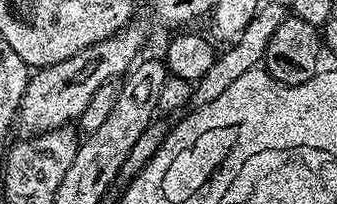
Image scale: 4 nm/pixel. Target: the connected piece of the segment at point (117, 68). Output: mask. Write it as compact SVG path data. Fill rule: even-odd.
M130 23L107 39L91 43L91 47L83 47L75 55L71 55L71 59L63 59L61 63L36 70L30 76L27 91L23 91L23 99L17 108L16 128L21 128L22 134L36 135L49 133L52 129L76 122L90 102L91 95L94 95L103 83L122 78L133 68L139 57L137 52L144 45L144 31L136 23Z

